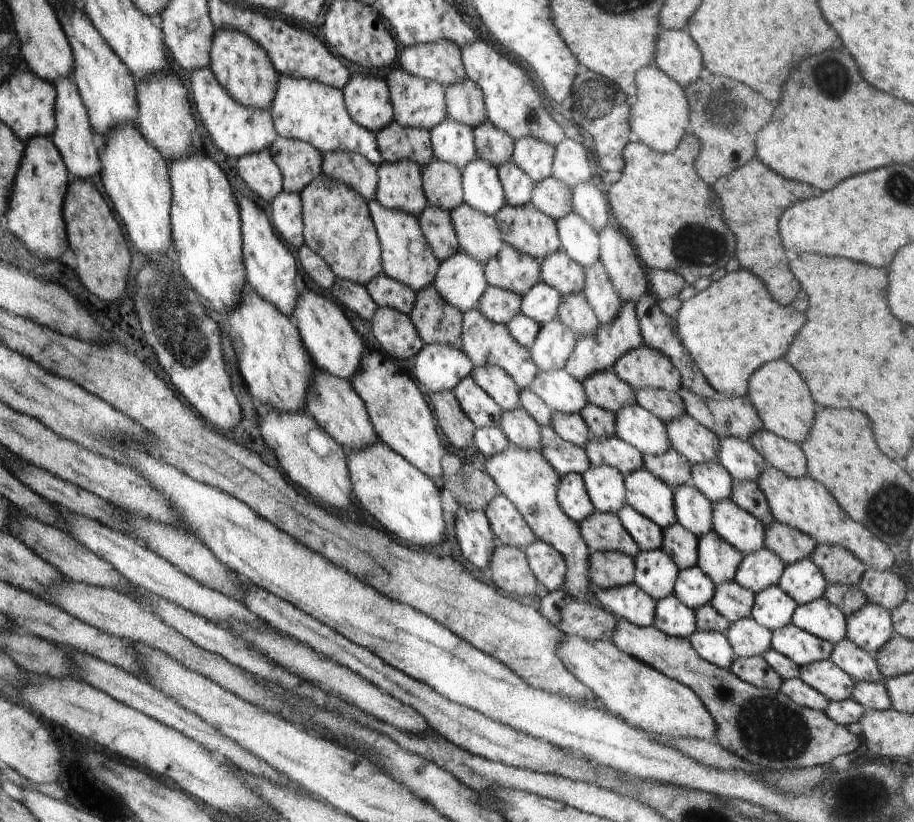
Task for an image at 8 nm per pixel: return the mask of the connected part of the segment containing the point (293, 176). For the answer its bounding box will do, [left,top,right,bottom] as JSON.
[268,137,323,193]

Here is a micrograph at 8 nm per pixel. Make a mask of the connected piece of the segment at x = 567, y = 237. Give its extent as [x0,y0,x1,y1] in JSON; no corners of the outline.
[555,210,599,270]

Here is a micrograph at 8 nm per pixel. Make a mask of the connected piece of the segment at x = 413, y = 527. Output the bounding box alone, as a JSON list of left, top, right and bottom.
[346,439,446,550]

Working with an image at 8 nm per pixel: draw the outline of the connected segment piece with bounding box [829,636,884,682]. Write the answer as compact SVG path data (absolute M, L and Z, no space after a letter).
M847 636L833 645L829 659L841 671L847 672L855 682L884 682L874 655L860 648L855 642L848 640Z

